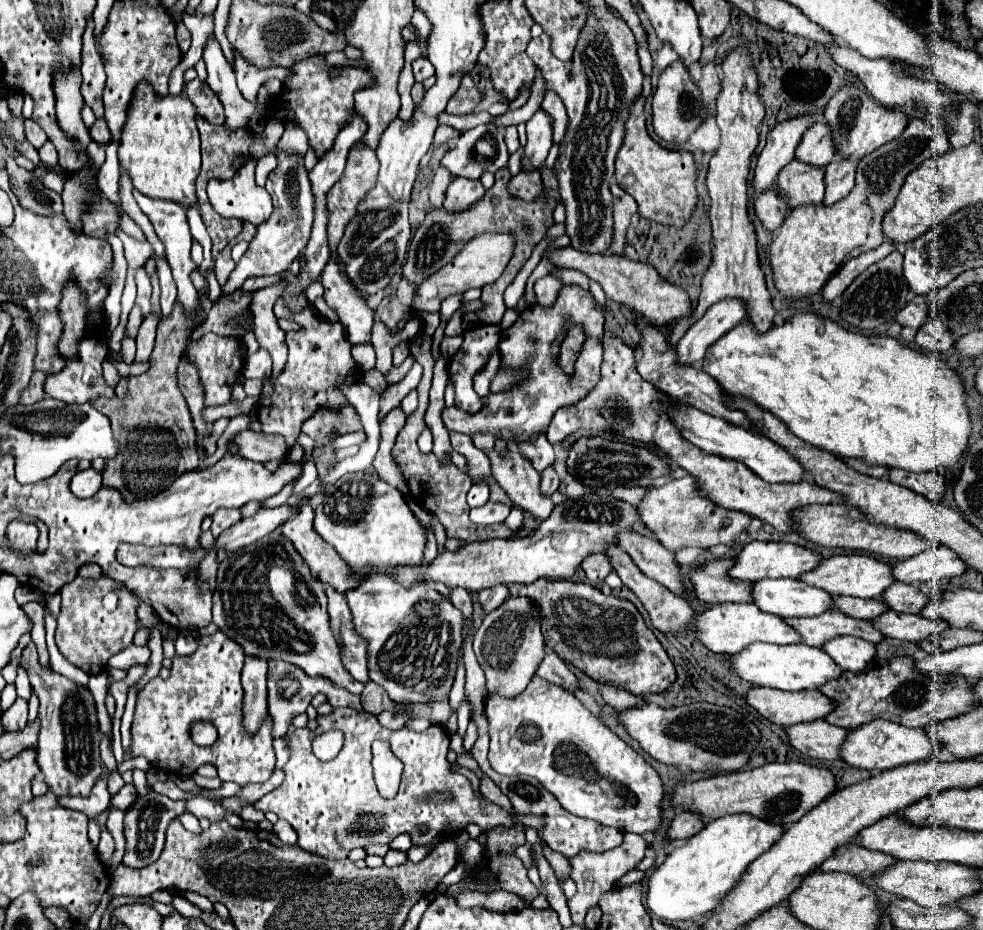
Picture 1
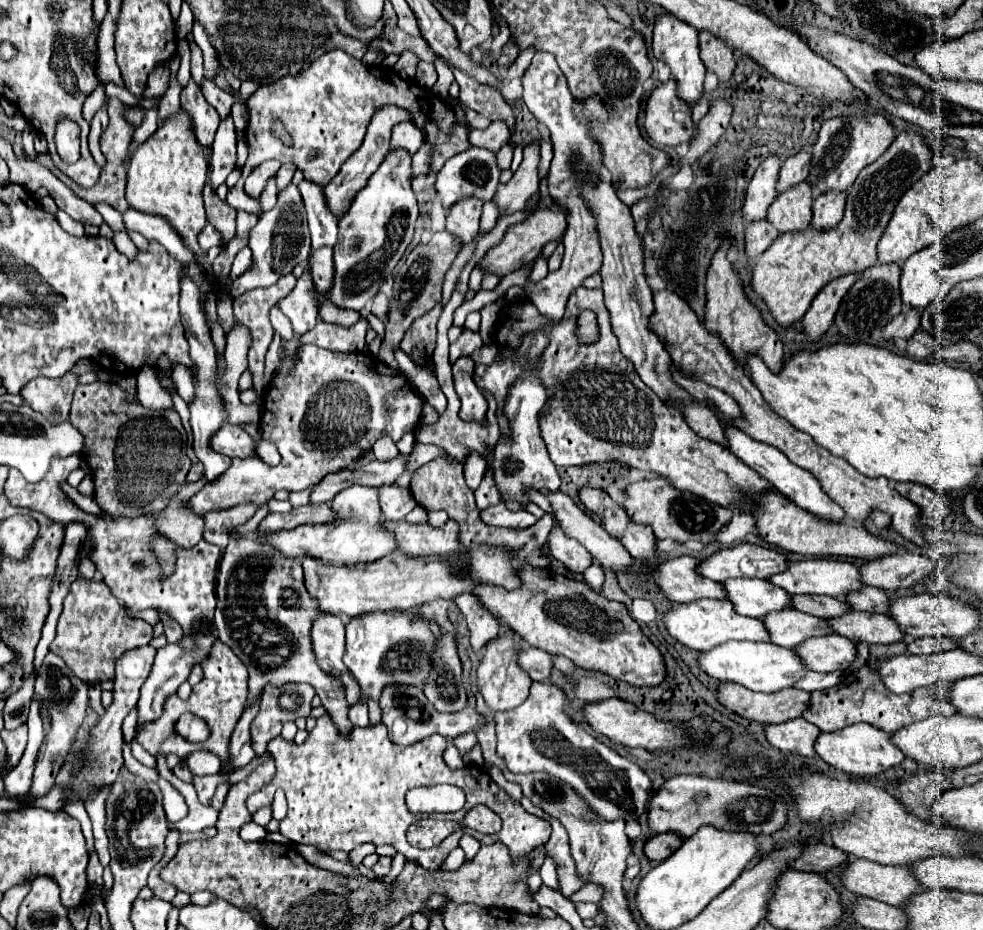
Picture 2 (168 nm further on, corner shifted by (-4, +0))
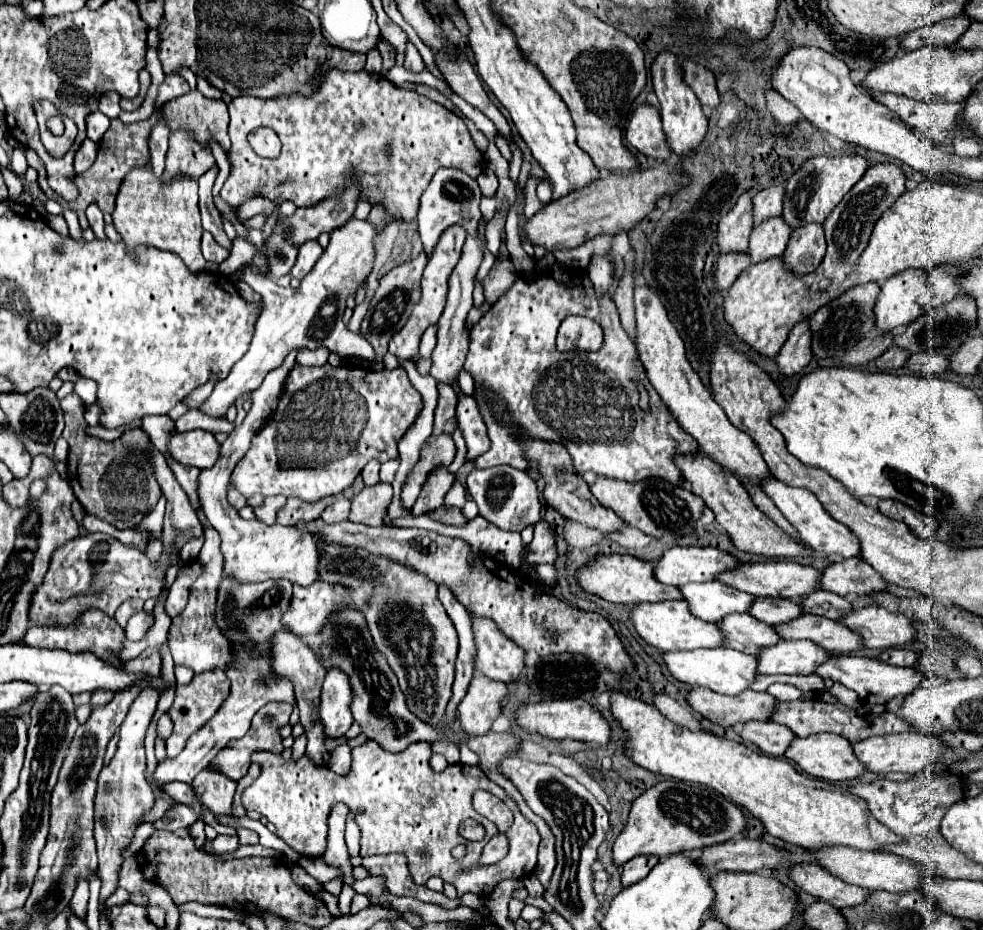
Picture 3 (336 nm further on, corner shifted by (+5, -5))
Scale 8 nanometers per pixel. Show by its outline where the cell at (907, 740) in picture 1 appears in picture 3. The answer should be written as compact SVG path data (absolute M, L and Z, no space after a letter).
M818 733L806 739L796 737L792 741L792 745L786 751L786 757L792 759L794 763L800 765L802 771L806 771L808 775L816 777L816 779L826 779L826 781L850 781L850 779L858 779L862 777L868 769L866 765L856 757L852 743L848 739L844 739L842 735L834 735L834 733Z

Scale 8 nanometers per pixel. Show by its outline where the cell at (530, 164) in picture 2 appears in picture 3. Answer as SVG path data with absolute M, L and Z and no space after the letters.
M482 219L478 223L478 231L476 235L468 235L466 237L466 243L464 243L464 251L462 251L462 257L458 261L458 265L454 267L452 275L450 275L450 291L448 291L448 303L446 303L446 309L438 321L438 343L436 343L436 349L432 353L432 369L430 369L430 375L436 379L436 381L442 381L442 383L452 383L456 381L456 375L458 371L462 369L464 365L464 359L466 359L466 353L468 353L468 347L470 347L470 331L466 329L464 321L466 321L466 315L468 311L472 309L472 291L474 291L474 275L484 259L484 251L482 251L482 245L486 245L486 221Z

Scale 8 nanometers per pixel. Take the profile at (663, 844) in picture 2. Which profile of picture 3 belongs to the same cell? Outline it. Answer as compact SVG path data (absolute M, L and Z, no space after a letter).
M638 855L638 857L630 859L630 861L622 867L622 869L624 869L624 871L622 871L622 885L628 887L628 885L632 885L632 883L644 879L658 861L660 861L660 859L658 859L656 855Z

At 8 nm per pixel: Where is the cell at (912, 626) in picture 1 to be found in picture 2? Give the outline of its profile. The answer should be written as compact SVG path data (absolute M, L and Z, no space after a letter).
M849 610L845 616L829 618L829 624L833 624L835 634L841 634L851 642L861 640L867 644L893 644L899 640L909 640L885 614Z

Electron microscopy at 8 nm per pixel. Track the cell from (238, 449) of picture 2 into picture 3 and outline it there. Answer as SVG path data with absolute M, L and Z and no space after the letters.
M210 431L176 433L170 441L170 453L184 465L208 469L220 459L220 443Z

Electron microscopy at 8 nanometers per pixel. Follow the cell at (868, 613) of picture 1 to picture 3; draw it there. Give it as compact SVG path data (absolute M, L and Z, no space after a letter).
M758 597L754 603L752 603L752 609L750 613L764 621L764 623L770 623L770 625L780 625L780 623L790 623L794 619L798 619L804 609L802 605L798 605L798 601L780 601L780 599L768 599L768 597Z

